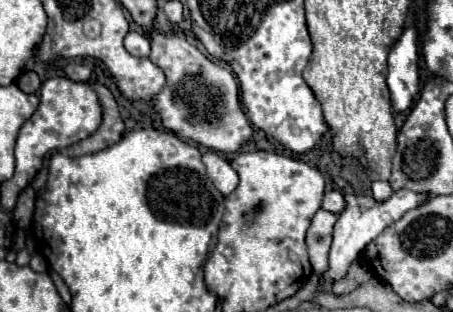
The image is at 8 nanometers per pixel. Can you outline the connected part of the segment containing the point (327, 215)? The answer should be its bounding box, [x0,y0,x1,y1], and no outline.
[307,208,337,274]

